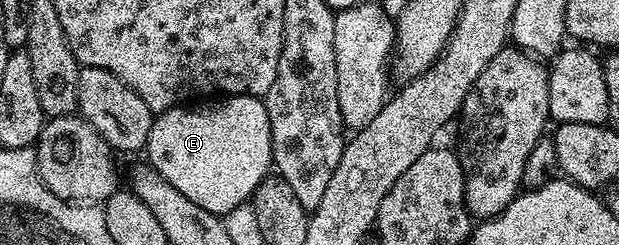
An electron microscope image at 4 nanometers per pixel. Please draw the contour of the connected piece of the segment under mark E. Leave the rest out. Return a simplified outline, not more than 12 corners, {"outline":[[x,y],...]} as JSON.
{"outline":[[257,95],[155,115],[146,162],[226,217],[272,170]]}

